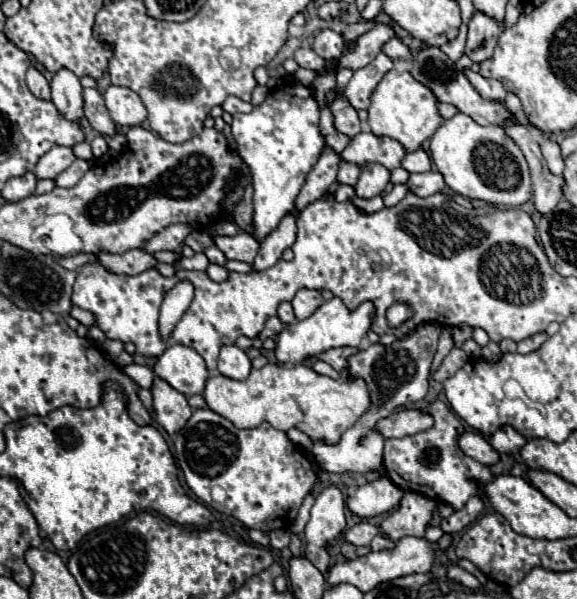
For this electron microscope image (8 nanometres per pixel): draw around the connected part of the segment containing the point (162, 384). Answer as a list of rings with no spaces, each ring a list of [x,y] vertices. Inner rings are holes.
[[[161,377],[153,379],[151,395],[153,395],[153,409],[155,409],[157,423],[169,435],[177,433],[177,429],[181,429],[185,421],[191,417],[191,407],[187,403],[187,397],[177,389],[173,389]]]

